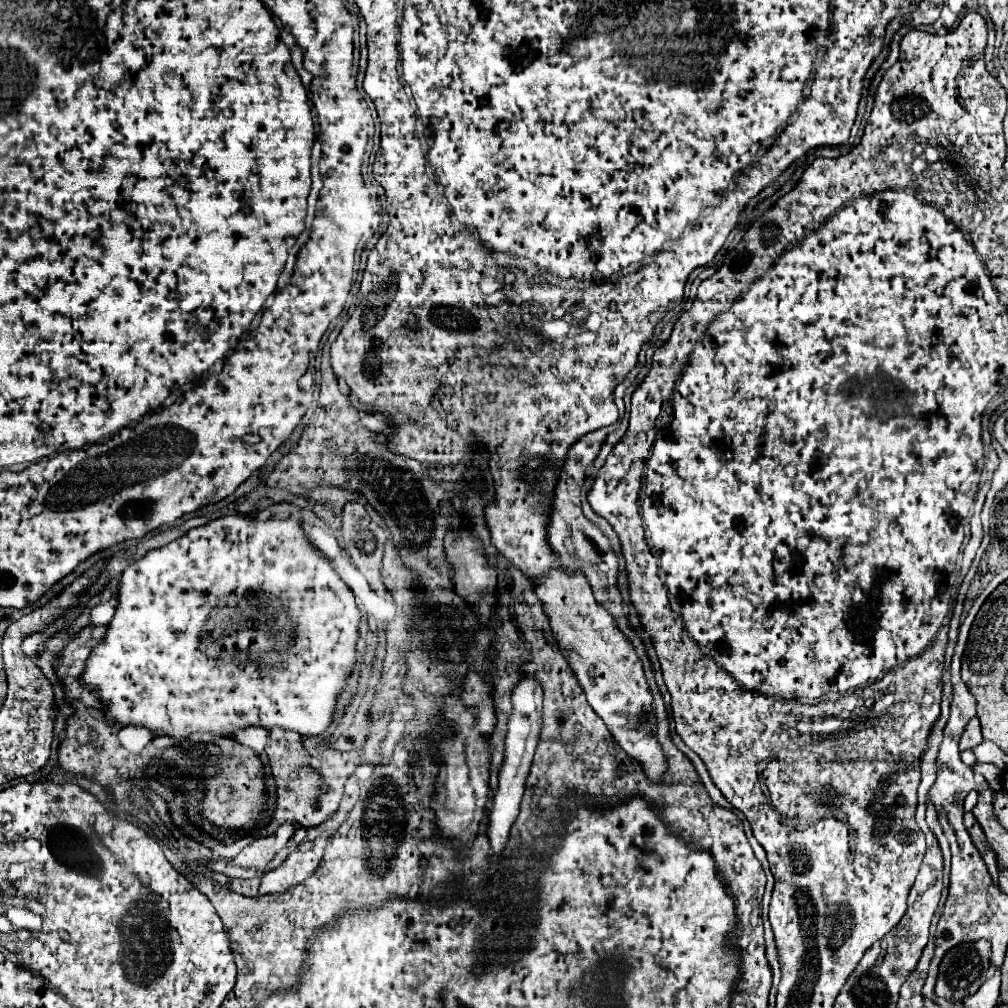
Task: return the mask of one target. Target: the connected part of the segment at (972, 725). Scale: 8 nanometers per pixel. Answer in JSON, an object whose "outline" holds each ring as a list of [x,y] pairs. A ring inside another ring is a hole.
{"outline":[[[969,720],[969,724],[965,726],[963,734],[961,734],[961,740],[959,740],[959,748],[961,750],[971,750],[975,748],[979,742],[981,742],[981,726],[979,726],[979,720]]]}

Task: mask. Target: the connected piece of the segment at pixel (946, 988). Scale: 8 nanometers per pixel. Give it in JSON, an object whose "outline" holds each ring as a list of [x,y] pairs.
{"outline":[[[987,940],[959,944],[957,948],[951,948],[939,964],[935,994],[945,1000],[959,1000],[975,994],[985,982],[989,956],[991,948]]]}

